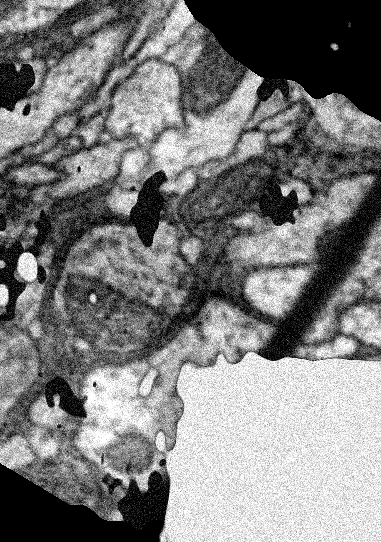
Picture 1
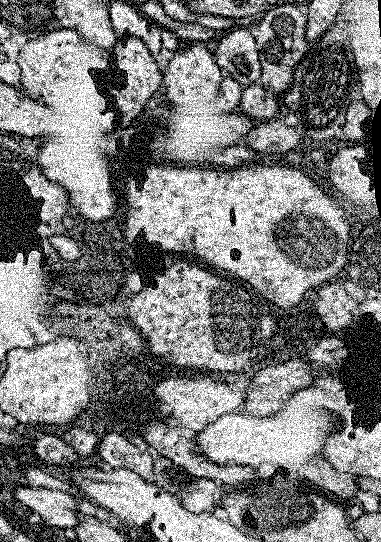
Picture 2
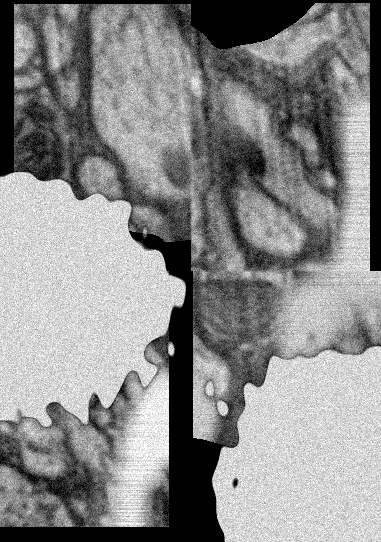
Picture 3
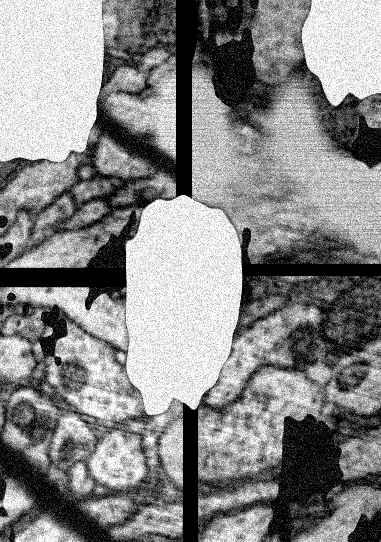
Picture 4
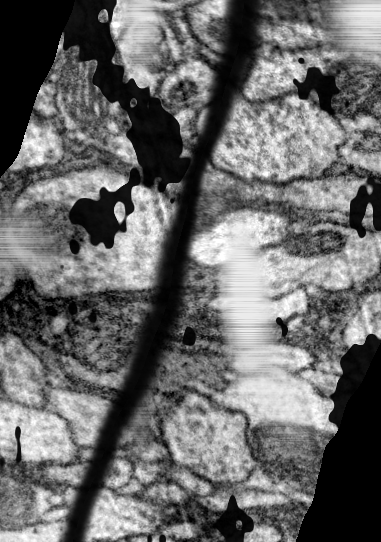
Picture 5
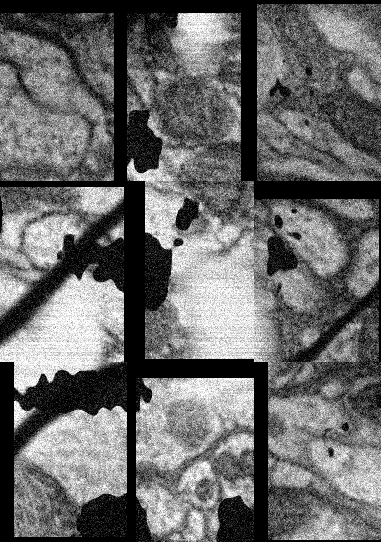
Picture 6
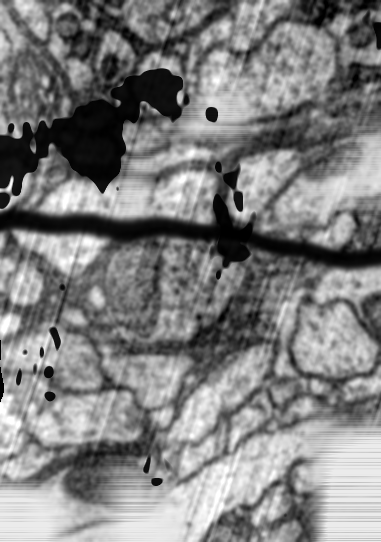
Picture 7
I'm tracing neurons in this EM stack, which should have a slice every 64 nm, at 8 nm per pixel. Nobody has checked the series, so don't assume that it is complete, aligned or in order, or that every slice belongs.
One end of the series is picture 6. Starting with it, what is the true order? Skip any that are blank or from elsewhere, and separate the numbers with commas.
6, 3, 1, 4, 7, 5, 2

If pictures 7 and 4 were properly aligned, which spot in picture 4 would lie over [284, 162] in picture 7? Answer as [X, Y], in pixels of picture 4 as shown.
[262, 520]

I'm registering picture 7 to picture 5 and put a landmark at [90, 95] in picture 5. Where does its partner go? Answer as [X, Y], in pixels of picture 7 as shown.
[38, 109]

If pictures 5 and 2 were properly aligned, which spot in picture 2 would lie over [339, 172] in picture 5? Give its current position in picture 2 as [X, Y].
[11, 88]

